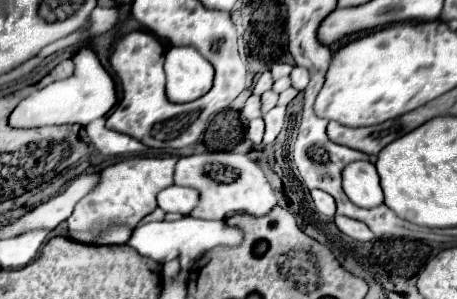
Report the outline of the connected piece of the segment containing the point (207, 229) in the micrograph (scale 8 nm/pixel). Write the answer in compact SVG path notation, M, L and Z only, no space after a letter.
M182 217L180 221L160 221L146 223L134 229L128 245L134 247L142 257L154 259L158 263L166 263L180 259L180 269L188 269L196 259L208 253L216 245L238 245L242 241L242 233L236 227L228 227L224 221L206 221L194 217Z

